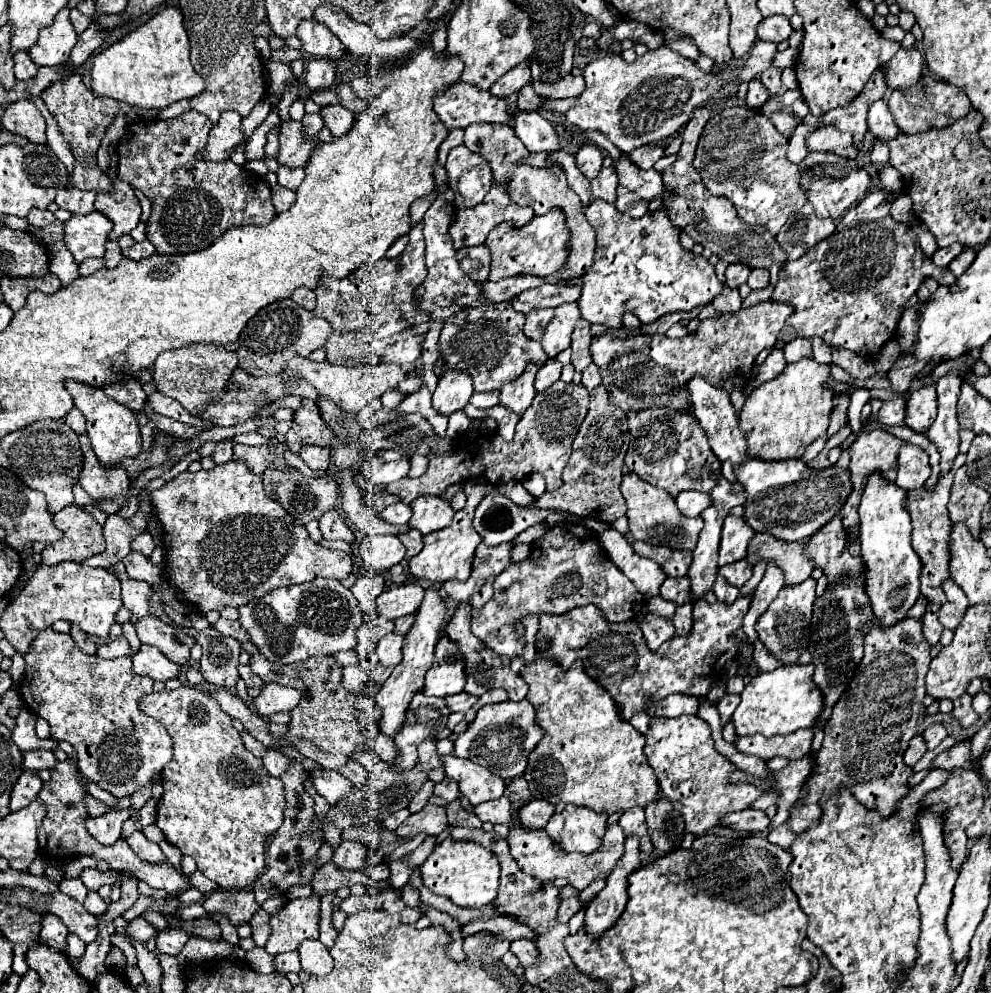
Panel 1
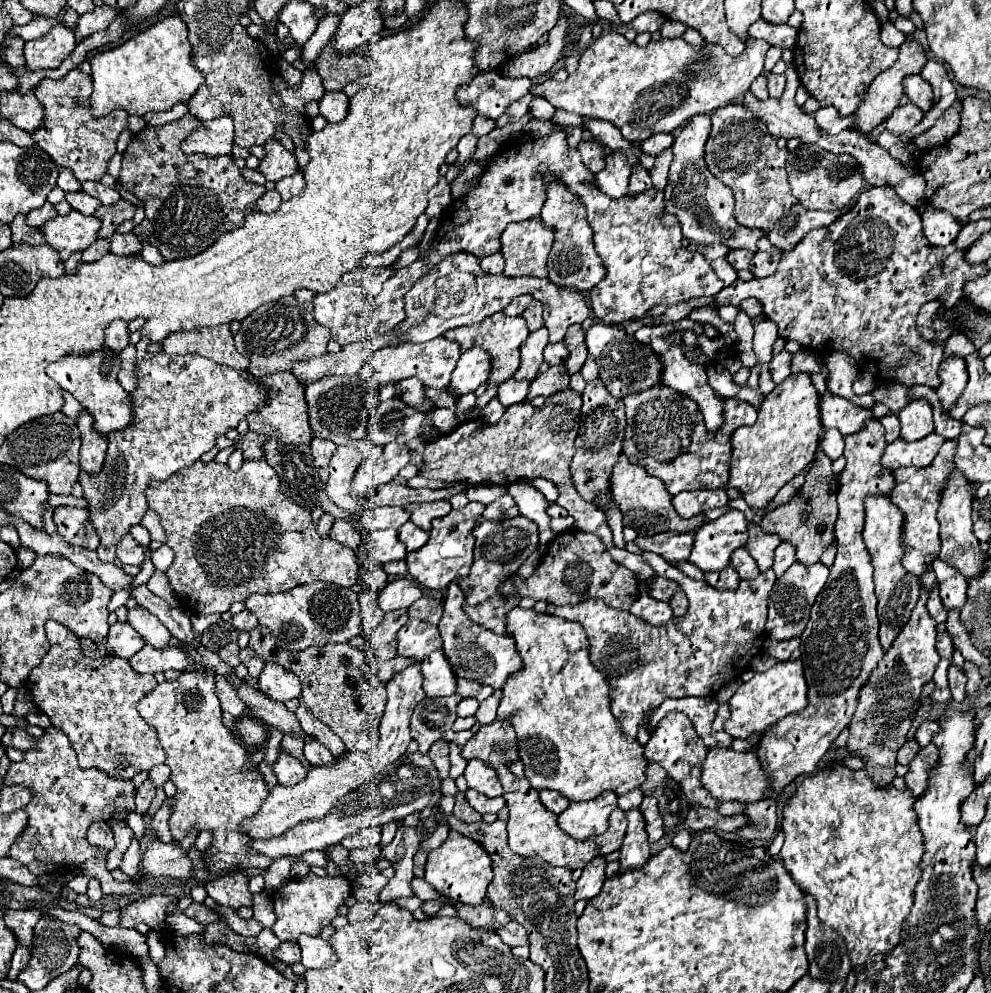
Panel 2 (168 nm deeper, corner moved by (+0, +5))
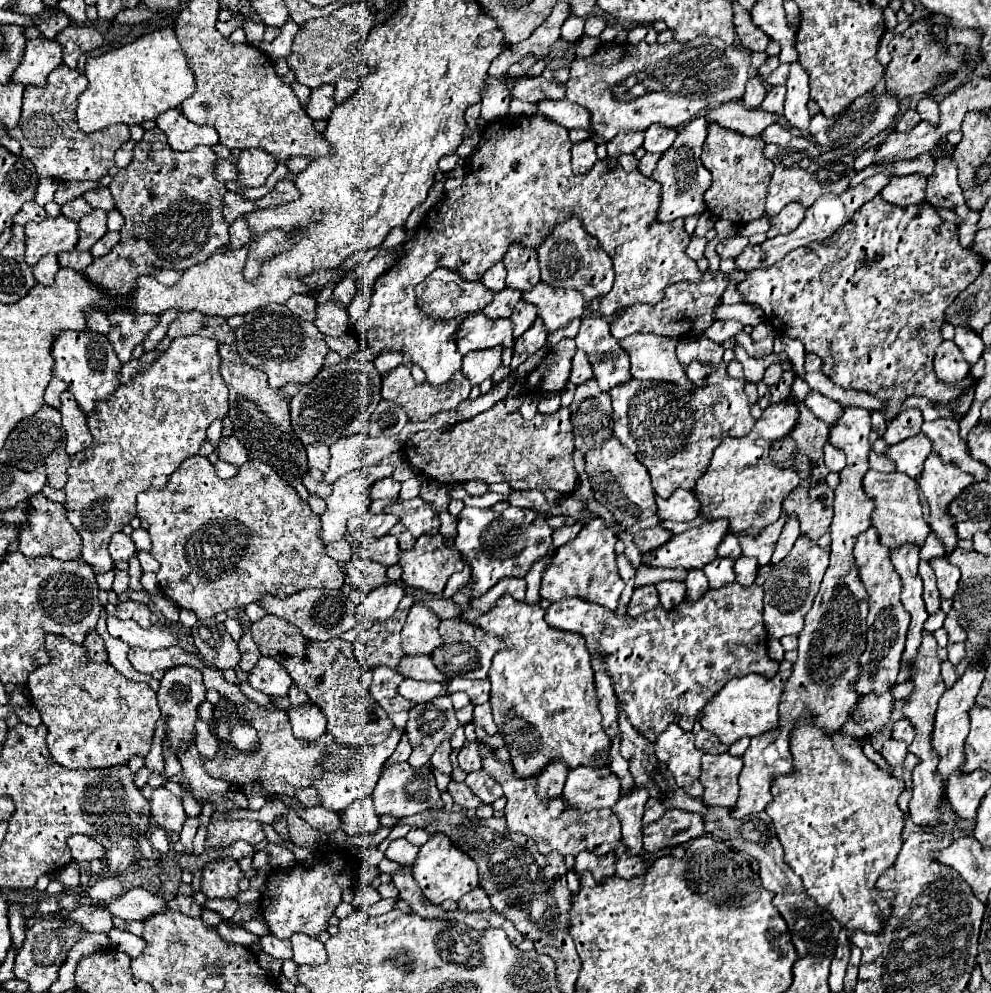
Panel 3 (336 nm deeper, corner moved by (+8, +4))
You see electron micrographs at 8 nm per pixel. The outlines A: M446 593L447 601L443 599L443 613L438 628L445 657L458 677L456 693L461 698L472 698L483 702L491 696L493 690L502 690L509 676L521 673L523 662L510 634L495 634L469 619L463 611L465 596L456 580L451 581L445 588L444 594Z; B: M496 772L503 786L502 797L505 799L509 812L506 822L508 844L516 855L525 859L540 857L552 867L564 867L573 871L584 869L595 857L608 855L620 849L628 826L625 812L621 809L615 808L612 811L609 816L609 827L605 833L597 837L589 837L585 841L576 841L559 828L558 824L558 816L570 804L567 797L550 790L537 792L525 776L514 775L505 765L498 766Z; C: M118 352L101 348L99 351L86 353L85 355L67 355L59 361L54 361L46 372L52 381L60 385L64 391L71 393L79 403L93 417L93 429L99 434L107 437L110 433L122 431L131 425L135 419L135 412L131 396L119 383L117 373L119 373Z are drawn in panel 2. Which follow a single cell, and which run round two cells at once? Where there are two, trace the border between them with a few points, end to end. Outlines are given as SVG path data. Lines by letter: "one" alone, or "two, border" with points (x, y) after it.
A: two, border (458, 678), (474, 679), (486, 683), (494, 689)
B: two, border (539, 792), (540, 802), (557, 816)
C: one

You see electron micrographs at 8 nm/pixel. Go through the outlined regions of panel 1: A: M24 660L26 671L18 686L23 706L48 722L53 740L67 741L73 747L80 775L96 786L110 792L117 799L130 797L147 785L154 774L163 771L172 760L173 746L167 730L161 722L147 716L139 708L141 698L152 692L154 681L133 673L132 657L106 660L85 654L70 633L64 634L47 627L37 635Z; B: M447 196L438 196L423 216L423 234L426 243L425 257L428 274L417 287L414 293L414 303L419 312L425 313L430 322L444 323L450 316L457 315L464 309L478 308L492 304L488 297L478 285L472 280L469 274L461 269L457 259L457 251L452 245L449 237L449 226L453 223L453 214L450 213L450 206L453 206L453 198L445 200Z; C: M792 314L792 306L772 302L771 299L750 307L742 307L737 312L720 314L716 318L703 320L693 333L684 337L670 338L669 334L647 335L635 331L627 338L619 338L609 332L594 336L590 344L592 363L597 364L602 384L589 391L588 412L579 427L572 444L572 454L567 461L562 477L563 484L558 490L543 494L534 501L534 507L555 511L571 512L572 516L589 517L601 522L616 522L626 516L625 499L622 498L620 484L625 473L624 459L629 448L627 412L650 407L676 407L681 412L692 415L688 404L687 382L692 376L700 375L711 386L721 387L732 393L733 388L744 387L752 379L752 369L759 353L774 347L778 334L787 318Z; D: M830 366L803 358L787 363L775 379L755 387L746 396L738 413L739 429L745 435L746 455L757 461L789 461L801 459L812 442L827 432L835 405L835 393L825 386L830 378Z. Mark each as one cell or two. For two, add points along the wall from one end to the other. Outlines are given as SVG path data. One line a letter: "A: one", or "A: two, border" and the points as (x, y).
A: one
B: one
C: two, border (602, 382), (606, 388), (608, 399), (626, 412)
D: one

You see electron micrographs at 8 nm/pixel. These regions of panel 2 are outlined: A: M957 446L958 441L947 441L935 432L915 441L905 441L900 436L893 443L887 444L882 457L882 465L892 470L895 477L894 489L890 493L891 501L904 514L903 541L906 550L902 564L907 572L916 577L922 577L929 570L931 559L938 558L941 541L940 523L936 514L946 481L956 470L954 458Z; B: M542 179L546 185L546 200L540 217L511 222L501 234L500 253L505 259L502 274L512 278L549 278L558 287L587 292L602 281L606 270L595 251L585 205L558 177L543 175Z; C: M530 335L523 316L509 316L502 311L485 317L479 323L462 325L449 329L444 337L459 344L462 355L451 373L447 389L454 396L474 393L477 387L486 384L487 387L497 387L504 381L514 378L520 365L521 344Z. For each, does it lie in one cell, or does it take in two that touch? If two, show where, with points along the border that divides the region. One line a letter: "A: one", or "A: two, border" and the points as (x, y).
A: two, border (946, 440), (938, 448), (938, 451), (927, 466), (900, 466), (892, 470)
B: two, border (540, 217), (541, 221), (549, 226), (555, 234), (546, 258), (548, 277)
C: two, border (462, 353), (469, 347), (479, 346), (491, 358), (491, 367), (485, 381), (486, 383)

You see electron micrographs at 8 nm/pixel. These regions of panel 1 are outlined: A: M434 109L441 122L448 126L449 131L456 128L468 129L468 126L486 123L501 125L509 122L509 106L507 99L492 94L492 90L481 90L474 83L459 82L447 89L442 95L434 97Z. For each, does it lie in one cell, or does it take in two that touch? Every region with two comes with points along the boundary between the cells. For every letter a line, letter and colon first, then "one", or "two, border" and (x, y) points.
A: one

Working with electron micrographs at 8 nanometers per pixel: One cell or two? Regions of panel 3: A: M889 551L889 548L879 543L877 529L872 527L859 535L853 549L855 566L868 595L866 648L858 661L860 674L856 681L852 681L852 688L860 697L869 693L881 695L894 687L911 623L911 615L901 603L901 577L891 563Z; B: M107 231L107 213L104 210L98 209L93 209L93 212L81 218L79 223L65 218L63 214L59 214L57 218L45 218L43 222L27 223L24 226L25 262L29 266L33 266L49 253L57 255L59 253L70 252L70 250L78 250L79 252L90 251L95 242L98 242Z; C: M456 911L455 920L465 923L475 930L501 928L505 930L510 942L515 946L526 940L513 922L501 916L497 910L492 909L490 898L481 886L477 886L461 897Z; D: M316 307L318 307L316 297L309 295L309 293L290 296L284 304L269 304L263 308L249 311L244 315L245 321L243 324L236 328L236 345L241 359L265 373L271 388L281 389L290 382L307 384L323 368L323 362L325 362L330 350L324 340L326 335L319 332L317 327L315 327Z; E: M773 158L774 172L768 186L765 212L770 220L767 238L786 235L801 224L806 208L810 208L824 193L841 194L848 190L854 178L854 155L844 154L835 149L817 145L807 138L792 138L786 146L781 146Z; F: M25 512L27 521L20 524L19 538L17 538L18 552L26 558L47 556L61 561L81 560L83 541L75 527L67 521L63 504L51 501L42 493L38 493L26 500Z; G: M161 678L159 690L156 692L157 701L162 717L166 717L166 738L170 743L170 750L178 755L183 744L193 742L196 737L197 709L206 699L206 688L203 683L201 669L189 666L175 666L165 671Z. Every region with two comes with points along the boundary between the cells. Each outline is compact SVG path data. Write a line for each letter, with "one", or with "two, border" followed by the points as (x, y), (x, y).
A: one
B: two, border (79, 223), (77, 226), (78, 238), (74, 249)
C: two, border (458, 909), (468, 911), (491, 909)
D: two, border (284, 304), (303, 320), (313, 323)
E: two, border (805, 209), (798, 202), (791, 201), (769, 219)
F: one
G: one

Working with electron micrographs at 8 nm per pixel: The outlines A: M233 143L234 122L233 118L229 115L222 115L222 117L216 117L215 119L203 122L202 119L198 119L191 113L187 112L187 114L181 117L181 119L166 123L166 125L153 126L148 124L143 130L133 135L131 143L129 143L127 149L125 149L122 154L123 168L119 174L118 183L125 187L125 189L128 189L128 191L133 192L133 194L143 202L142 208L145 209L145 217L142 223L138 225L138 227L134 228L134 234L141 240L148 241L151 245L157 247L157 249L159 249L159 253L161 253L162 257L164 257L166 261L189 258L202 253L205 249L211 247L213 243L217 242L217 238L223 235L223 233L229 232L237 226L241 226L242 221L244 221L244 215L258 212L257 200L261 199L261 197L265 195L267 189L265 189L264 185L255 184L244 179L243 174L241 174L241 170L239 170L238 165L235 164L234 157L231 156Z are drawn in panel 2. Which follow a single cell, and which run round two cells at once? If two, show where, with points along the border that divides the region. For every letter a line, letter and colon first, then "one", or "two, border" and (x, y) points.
A: two, border (204, 122), (180, 143), (180, 148), (186, 154), (199, 153), (207, 156), (230, 155)

